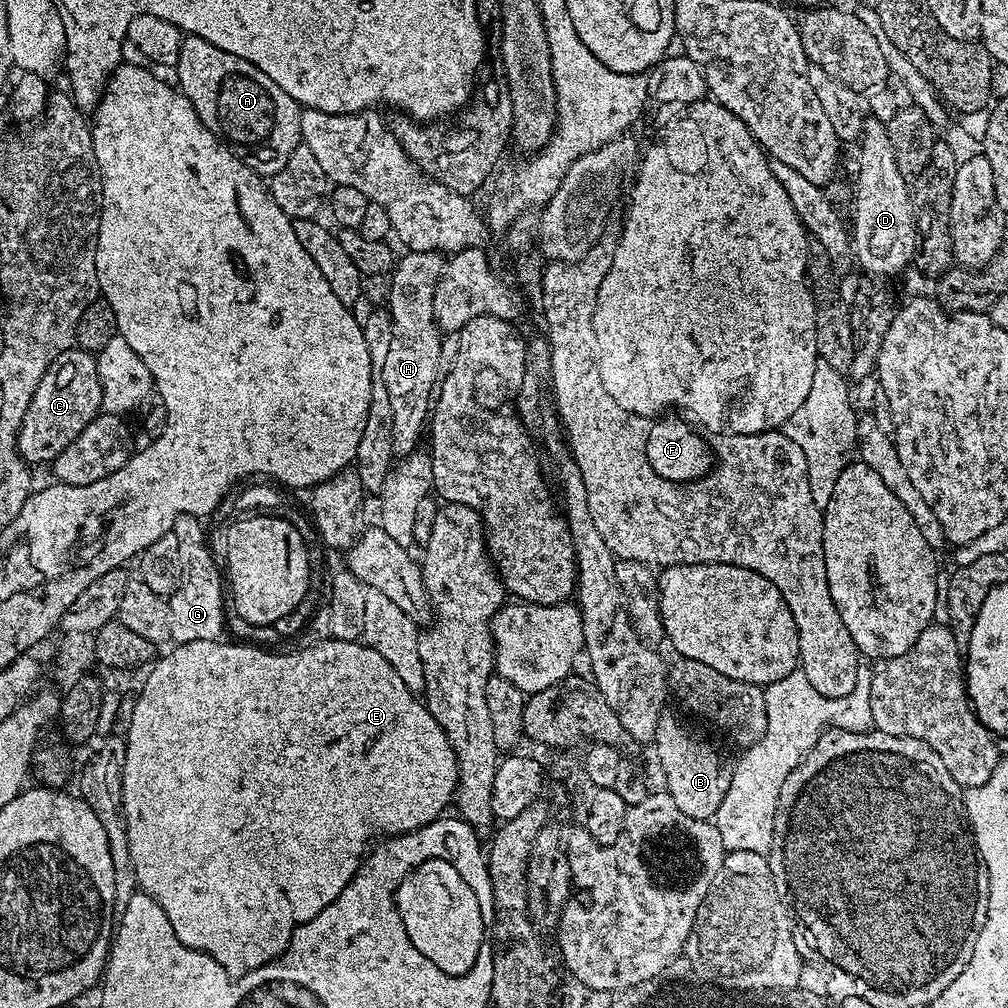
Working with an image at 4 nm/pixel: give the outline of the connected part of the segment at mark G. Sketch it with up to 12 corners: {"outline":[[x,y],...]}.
{"outline":[[180,516],[176,644],[225,635],[226,584],[201,517]]}

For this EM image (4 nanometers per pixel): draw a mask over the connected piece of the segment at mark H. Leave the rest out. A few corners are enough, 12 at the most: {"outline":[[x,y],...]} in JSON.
{"outline":[[439,252],[390,273],[382,366],[394,453],[417,451],[438,388]]}

